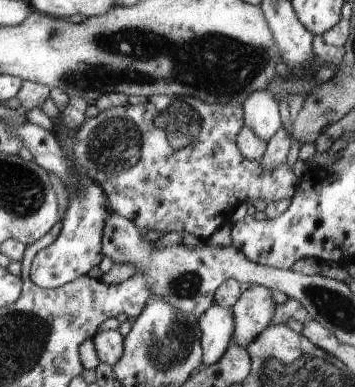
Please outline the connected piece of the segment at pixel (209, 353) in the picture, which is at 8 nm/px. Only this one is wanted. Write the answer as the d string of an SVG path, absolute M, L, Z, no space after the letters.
M213 304L198 319L200 344L202 345L202 363L205 366L217 363L225 350L235 327L232 308Z

